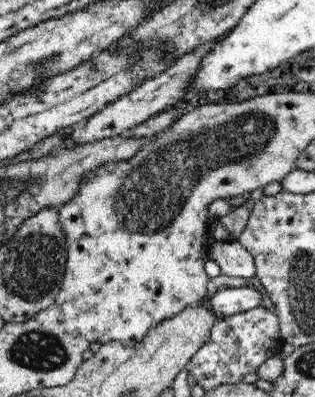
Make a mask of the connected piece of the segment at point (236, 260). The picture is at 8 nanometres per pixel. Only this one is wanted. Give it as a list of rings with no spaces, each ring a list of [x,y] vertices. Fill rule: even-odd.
[[[208,240],[207,256],[216,261],[222,274],[230,277],[256,277],[256,262],[248,248],[244,248],[238,240]]]

